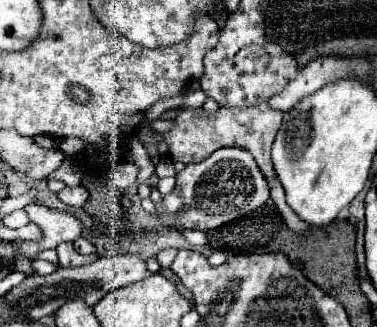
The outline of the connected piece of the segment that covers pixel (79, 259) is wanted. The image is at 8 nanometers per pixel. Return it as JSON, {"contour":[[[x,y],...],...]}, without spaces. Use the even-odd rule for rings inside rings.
{"contour":[[[63,242],[57,246],[57,256],[59,256],[59,264],[65,266],[65,268],[77,268],[77,266],[85,266],[85,264],[91,264],[95,262],[99,256],[97,254],[91,254],[91,256],[83,256],[79,252],[75,252],[73,244],[71,242]]]}

